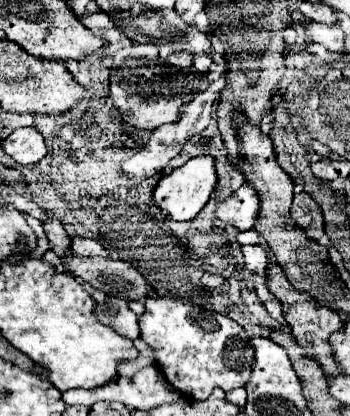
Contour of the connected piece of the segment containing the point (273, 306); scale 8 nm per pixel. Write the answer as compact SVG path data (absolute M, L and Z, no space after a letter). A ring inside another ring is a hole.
M273 296L267 304L265 304L265 308L267 308L267 312L271 314L271 318L275 318L281 326L285 326L287 322L285 322L285 318L283 318L283 314L281 314L281 302Z

